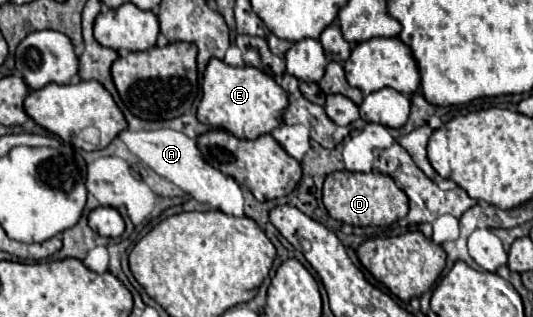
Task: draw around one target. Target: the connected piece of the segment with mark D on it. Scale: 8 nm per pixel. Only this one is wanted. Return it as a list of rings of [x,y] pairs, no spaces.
[[[334,171],[324,181],[324,205],[340,223],[348,225],[378,225],[386,227],[408,213],[408,197],[406,193],[390,179],[390,175],[382,175],[378,171],[370,173],[352,173],[352,171]]]

